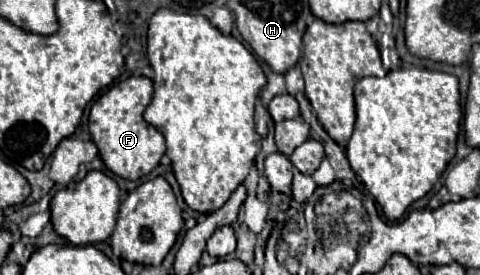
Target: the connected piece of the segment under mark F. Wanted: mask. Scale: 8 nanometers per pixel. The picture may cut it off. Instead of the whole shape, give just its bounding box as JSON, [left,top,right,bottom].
[89,76,165,180]

